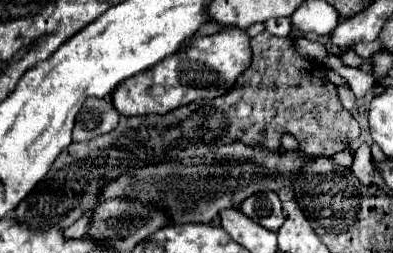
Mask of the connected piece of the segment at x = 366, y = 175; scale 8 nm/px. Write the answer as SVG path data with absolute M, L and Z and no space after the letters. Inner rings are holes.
M363 143L357 151L355 151L355 161L351 165L353 173L357 175L357 179L365 185L369 185L373 181L375 175L375 167L373 167L373 157L371 157L371 147L367 143Z

